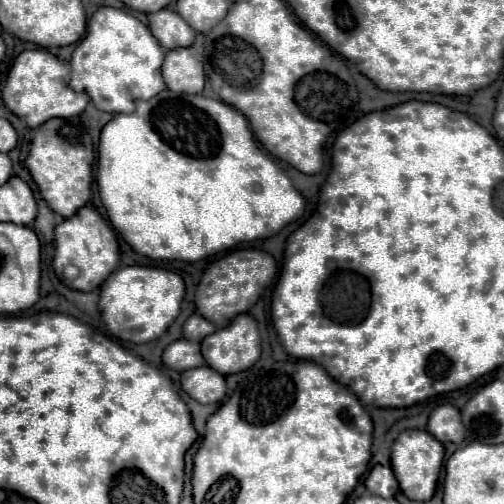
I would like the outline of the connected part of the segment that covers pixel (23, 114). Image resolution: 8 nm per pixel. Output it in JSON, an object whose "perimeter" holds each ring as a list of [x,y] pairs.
{"perimeter":[[[29,49],[29,51],[23,51],[15,59],[15,63],[5,79],[5,87],[3,87],[1,95],[3,95],[5,105],[27,127],[39,127],[47,119],[53,119],[53,117],[63,117],[63,119],[75,117],[75,115],[83,113],[87,103],[91,101],[87,97],[87,93],[77,93],[67,83],[69,83],[69,65],[65,61],[57,59],[47,49]]]}

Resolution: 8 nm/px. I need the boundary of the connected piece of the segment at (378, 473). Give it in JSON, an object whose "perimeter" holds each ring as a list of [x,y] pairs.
{"perimeter":[[[375,465],[369,473],[369,477],[365,479],[365,487],[371,495],[379,495],[379,497],[395,497],[395,493],[399,491],[399,485],[395,481],[395,475],[391,471],[391,467],[385,465]]]}

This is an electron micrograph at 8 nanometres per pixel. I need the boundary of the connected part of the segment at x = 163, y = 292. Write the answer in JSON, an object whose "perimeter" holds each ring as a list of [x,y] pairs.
{"perimeter":[[[129,265],[121,267],[101,285],[99,309],[101,319],[107,329],[121,341],[131,343],[149,343],[167,333],[171,323],[181,311],[181,301],[185,297],[185,281],[181,275],[161,269],[161,267],[143,267]]]}

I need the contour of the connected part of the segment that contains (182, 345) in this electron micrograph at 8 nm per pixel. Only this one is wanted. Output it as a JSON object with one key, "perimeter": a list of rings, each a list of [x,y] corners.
{"perimeter":[[[177,339],[163,351],[163,363],[175,371],[187,371],[203,365],[205,361],[197,341]]]}

